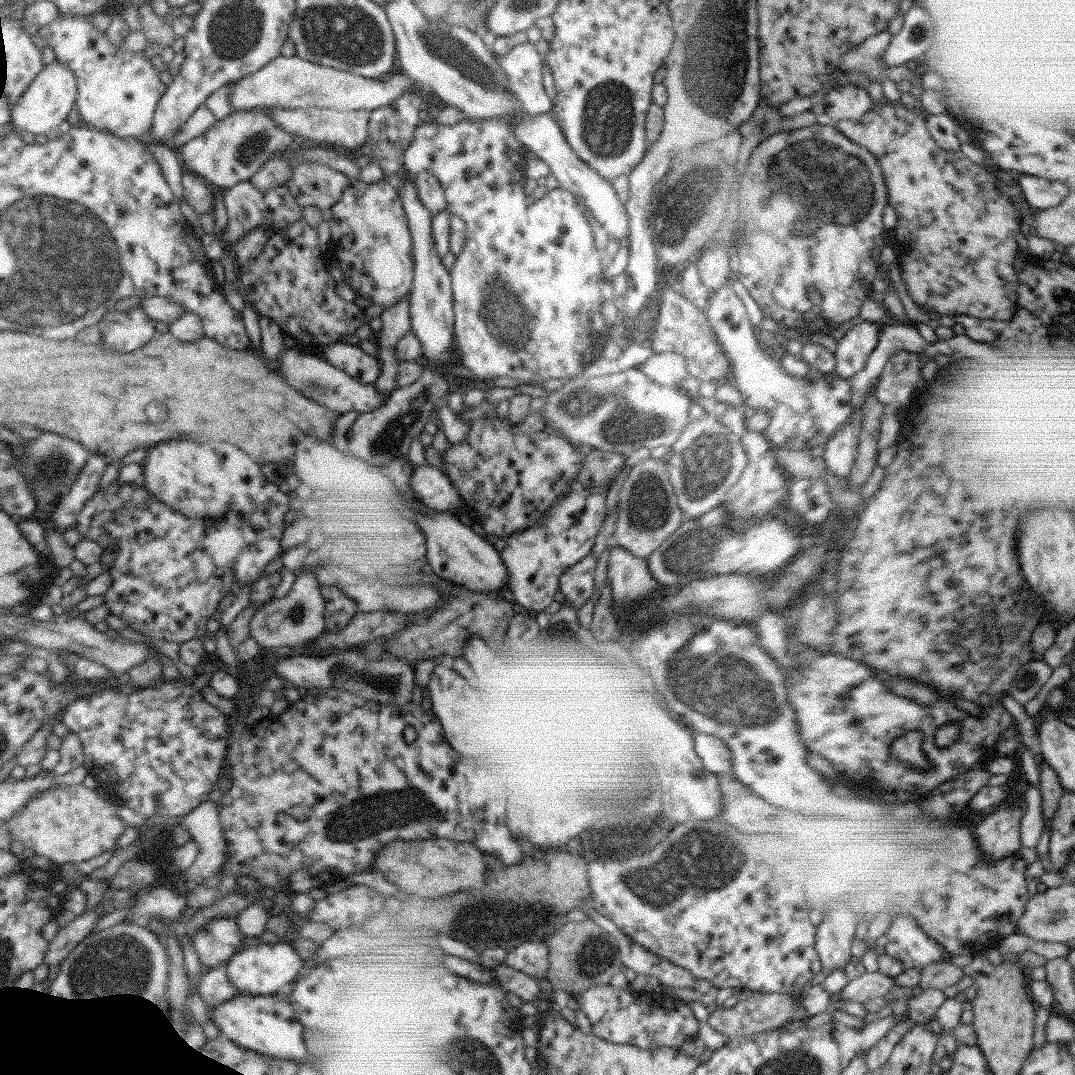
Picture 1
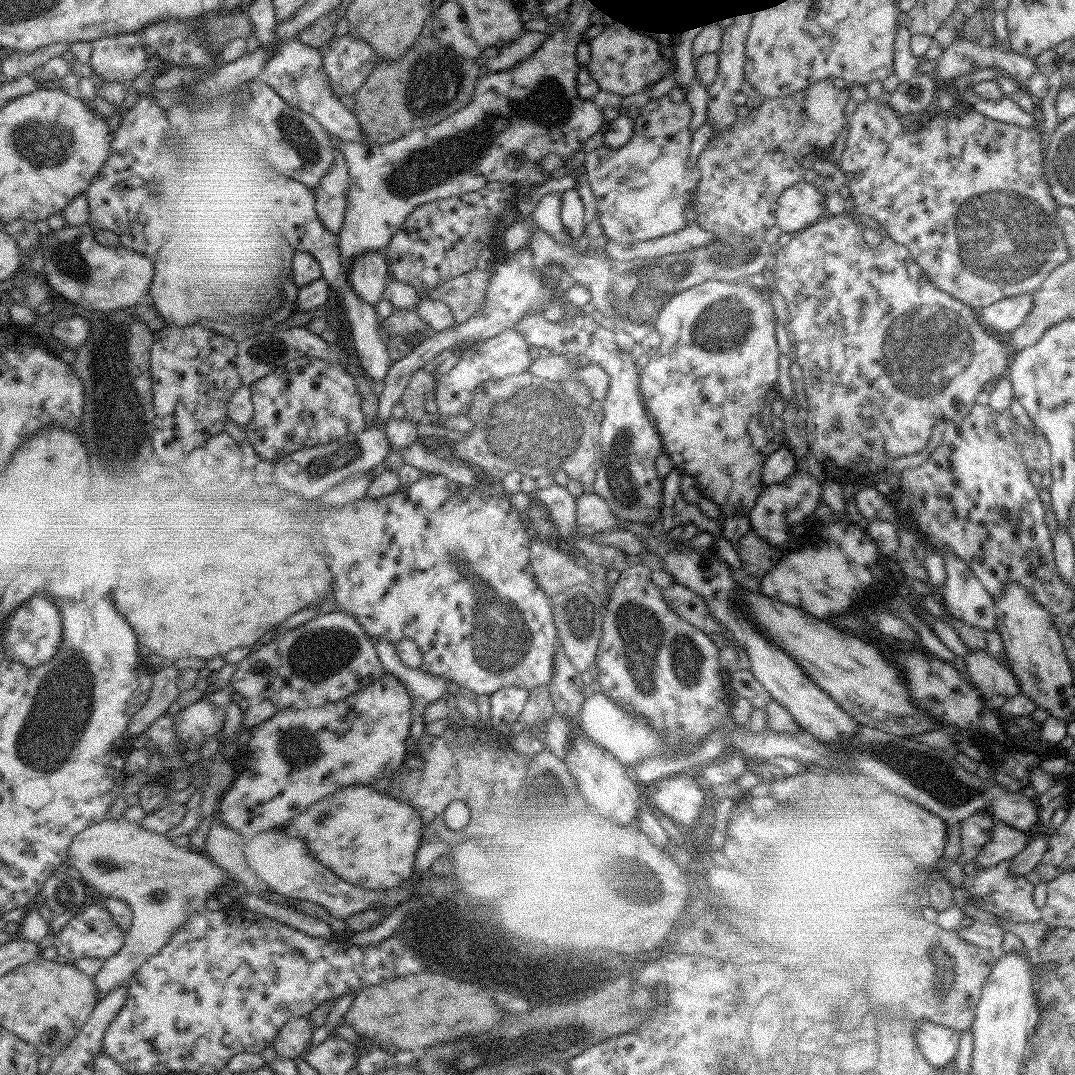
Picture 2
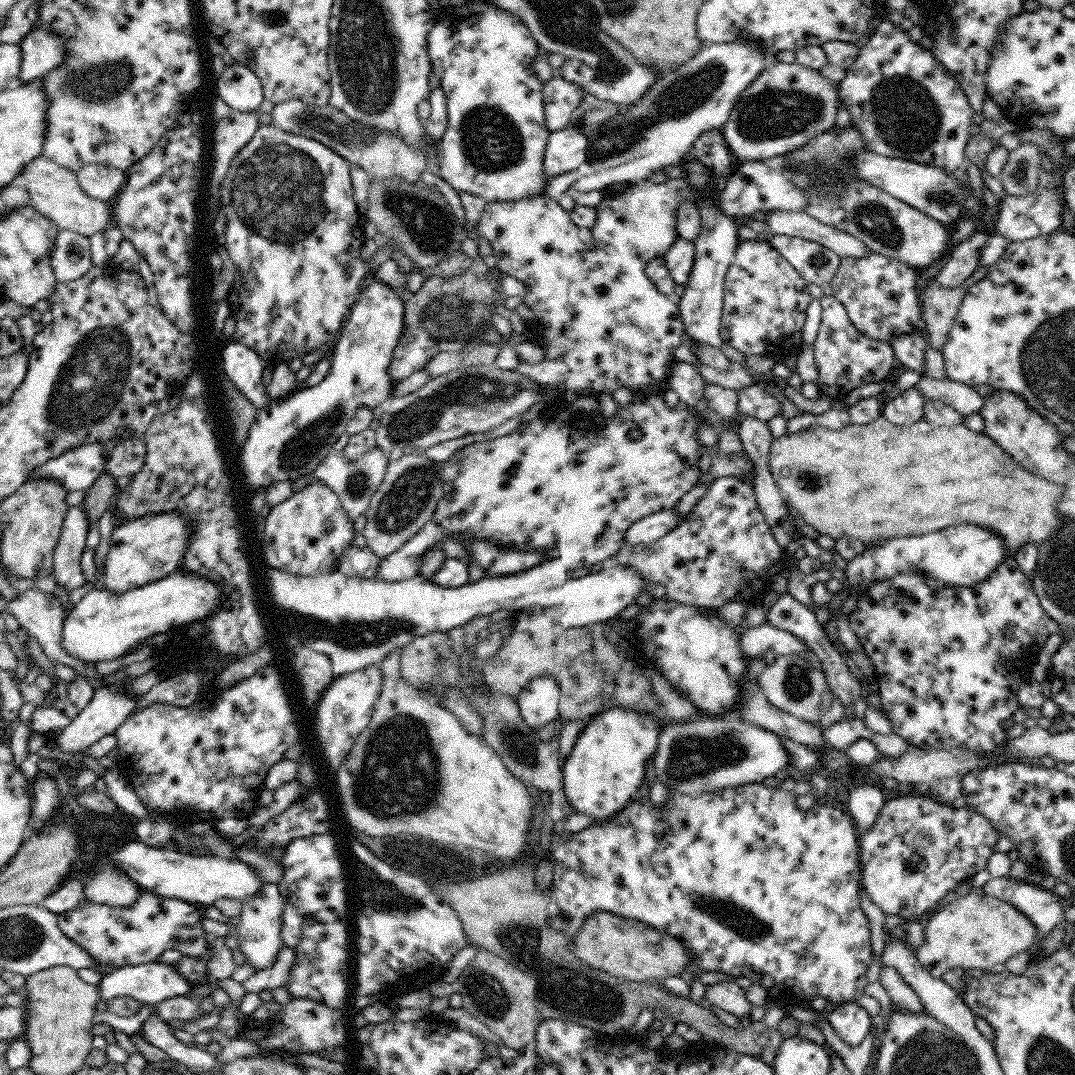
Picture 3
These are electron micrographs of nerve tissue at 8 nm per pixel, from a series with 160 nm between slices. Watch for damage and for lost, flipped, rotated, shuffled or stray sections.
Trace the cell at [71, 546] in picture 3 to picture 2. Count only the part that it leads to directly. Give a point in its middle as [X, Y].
[991, 677]

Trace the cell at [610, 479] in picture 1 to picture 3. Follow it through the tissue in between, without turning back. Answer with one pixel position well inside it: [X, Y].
[501, 563]

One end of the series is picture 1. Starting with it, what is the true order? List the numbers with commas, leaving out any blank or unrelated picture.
1, 3, 2

